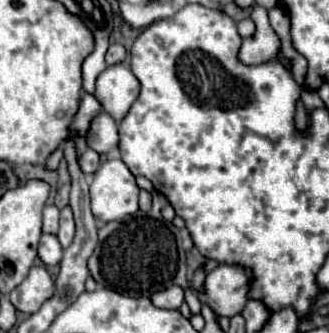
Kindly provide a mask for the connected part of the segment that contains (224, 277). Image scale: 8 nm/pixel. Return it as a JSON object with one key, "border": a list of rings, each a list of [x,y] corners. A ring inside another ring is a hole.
{"border":[[[218,265],[206,277],[204,301],[224,317],[232,317],[244,309],[250,291],[250,273],[242,265]]]}

